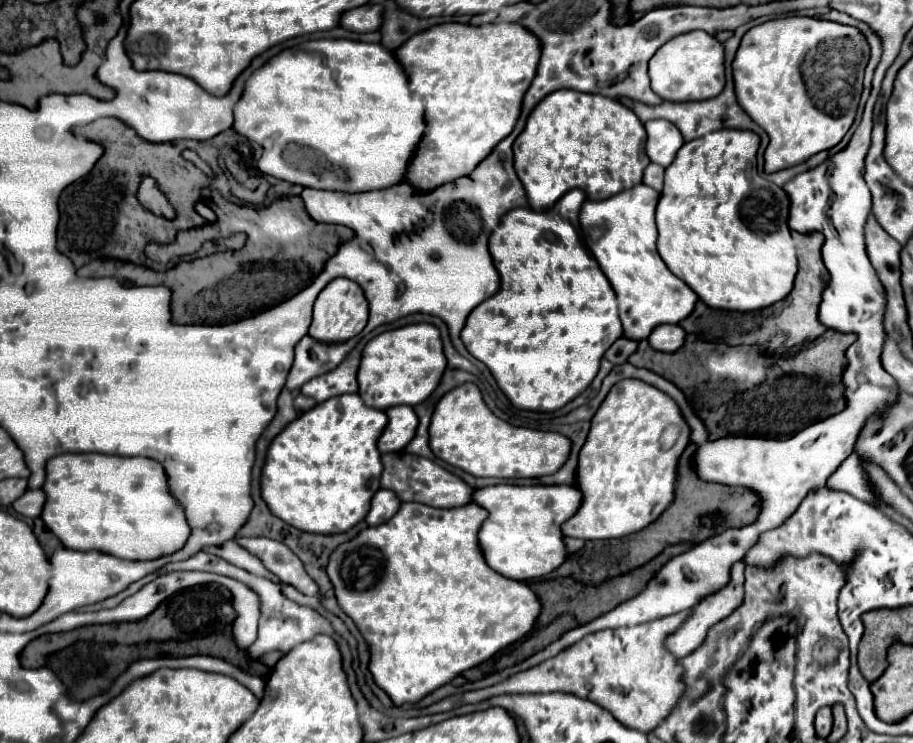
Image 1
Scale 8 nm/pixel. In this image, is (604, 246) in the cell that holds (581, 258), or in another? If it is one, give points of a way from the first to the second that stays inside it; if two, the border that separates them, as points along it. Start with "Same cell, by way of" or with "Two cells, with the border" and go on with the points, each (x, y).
Two cells, with the border (587, 243), (588, 250), (595, 257), (601, 271), (603, 271), (609, 283), (611, 283), (613, 291), (616, 293), (622, 327)

